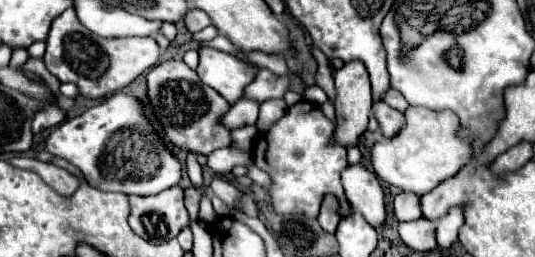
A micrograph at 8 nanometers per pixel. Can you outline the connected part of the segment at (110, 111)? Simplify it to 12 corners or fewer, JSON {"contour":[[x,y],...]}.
{"contour":[[123,92],[65,120],[45,150],[93,188],[151,196],[183,166]]}

